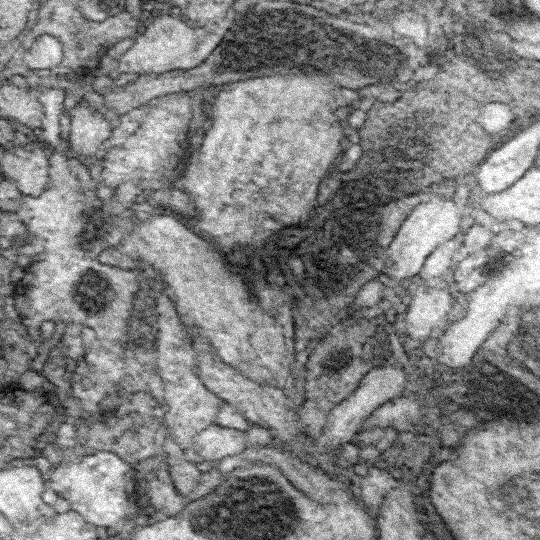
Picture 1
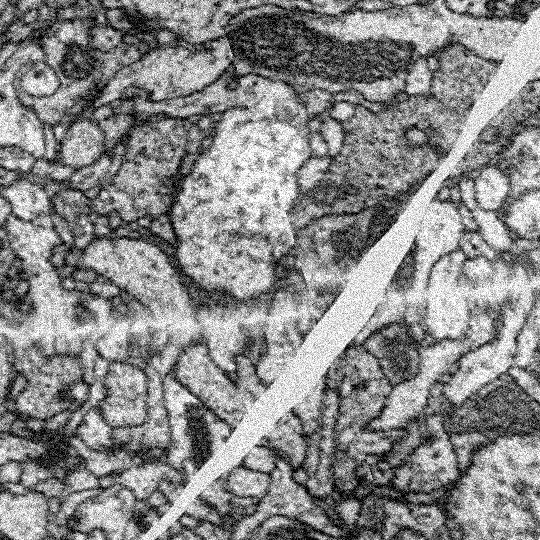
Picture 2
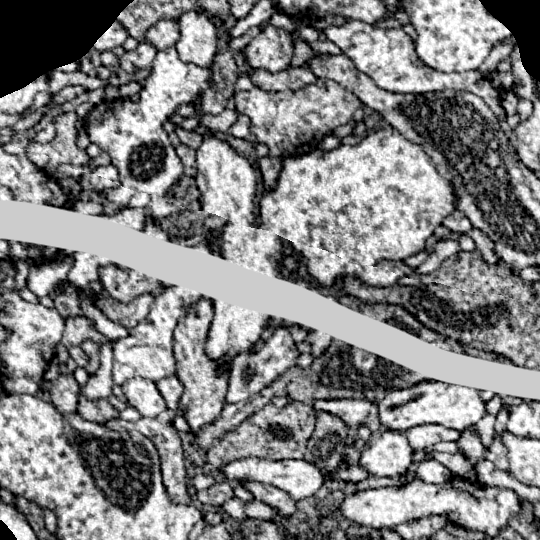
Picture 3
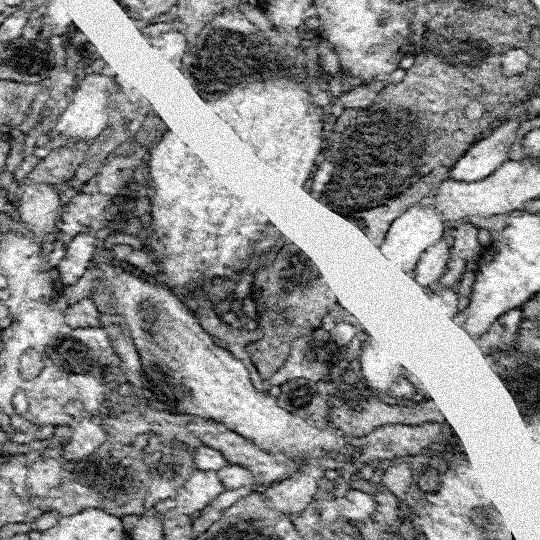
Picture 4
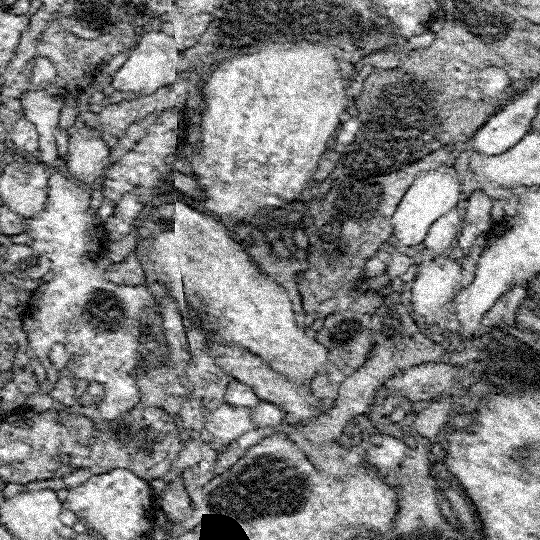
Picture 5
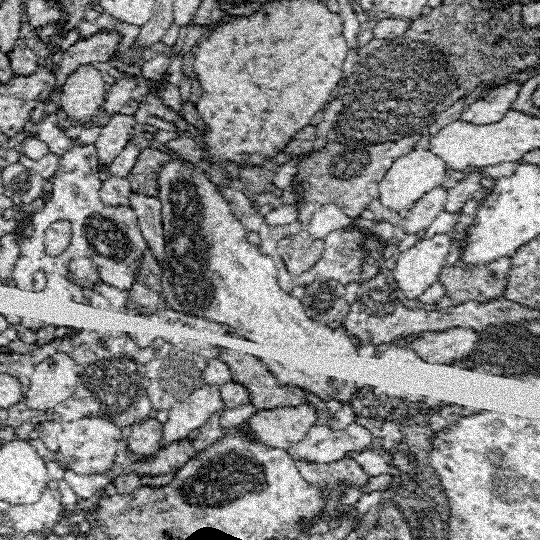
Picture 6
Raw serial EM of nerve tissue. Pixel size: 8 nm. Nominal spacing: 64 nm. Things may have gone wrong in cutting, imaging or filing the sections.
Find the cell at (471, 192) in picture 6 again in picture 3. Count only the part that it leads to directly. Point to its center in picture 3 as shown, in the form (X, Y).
(470, 443)

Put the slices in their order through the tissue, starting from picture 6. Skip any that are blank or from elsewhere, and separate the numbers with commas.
6, 4, 5, 1, 3, 2

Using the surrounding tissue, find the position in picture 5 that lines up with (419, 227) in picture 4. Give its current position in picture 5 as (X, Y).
(434, 196)

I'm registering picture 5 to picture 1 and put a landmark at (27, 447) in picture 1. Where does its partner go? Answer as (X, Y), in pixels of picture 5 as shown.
(41, 469)

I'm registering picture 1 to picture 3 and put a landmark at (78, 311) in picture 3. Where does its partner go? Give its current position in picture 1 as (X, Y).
(114, 433)

